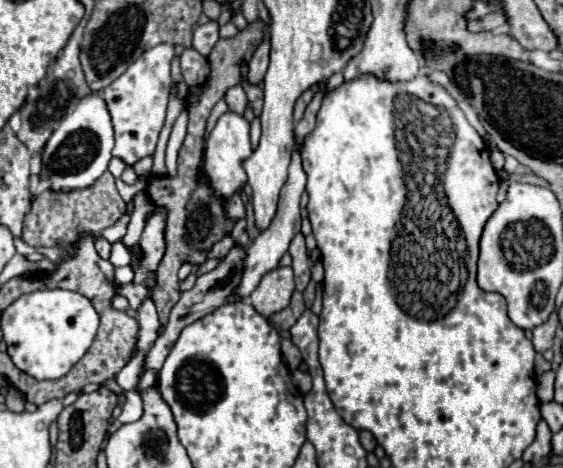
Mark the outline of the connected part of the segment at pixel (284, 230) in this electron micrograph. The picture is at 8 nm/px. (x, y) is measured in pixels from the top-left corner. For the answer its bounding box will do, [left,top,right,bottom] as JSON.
[237,148,307,298]

